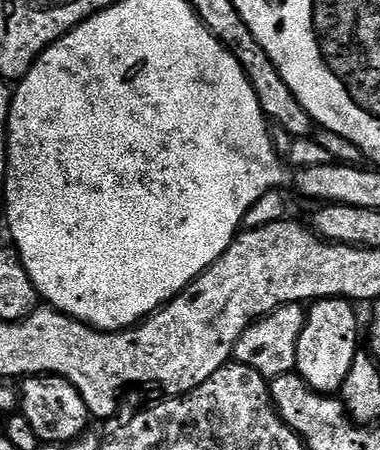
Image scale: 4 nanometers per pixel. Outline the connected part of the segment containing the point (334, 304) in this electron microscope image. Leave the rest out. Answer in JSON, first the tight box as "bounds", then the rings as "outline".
{"bounds":[294,298,360,395],"outline":[[[320,298],[310,303],[306,311],[304,328],[297,340],[294,373],[300,374],[318,394],[338,395],[345,384],[345,375],[353,365],[353,356],[360,353],[359,318],[355,315],[356,307],[346,298]]]}

